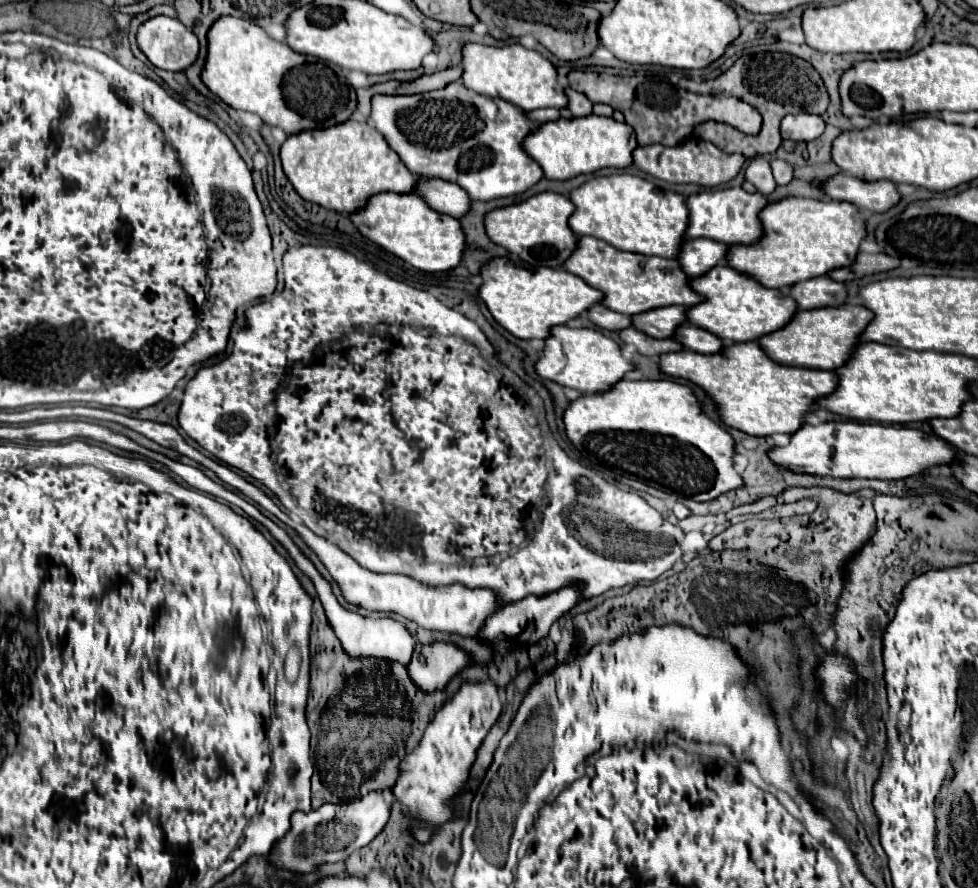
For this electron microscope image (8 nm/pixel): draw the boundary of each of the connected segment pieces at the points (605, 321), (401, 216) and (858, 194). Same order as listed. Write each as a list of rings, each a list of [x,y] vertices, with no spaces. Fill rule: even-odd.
[[[596,304],[588,310],[588,316],[594,324],[598,324],[600,328],[606,328],[606,330],[624,330],[624,328],[630,328],[632,326],[632,318],[630,316],[624,316],[624,314],[618,314],[618,312],[612,312],[610,308],[606,308],[604,304]]]
[[[376,194],[368,200],[364,210],[350,218],[366,238],[422,272],[446,272],[462,264],[466,240],[460,222],[432,210],[418,194]]]
[[[838,174],[822,184],[826,194],[832,200],[846,200],[852,202],[858,208],[884,214],[892,206],[900,202],[900,192],[894,182],[878,180],[878,182],[866,182],[848,174]]]

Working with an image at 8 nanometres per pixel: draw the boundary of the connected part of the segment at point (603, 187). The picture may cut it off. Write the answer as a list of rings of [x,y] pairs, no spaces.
[[[612,174],[592,178],[584,186],[572,190],[570,198],[576,204],[570,228],[578,236],[594,236],[618,250],[644,256],[678,258],[688,228],[688,206],[682,194],[662,190],[654,182],[638,176]]]

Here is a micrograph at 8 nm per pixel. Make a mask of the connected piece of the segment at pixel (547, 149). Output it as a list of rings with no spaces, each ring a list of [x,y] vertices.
[[[586,116],[586,118],[572,118],[572,120],[556,120],[556,122],[546,122],[540,126],[538,132],[532,132],[526,140],[524,140],[524,150],[542,166],[546,178],[550,180],[570,180],[574,176],[580,174],[592,174],[600,168],[628,168],[632,166],[632,152],[638,146],[636,142],[636,134],[634,128],[624,124],[624,122],[616,122],[614,118],[604,118],[604,116]]]

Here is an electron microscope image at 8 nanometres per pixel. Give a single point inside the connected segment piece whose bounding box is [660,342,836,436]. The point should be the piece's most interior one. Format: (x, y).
(756, 395)

